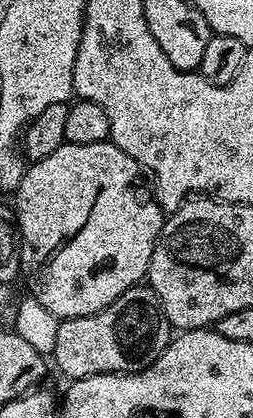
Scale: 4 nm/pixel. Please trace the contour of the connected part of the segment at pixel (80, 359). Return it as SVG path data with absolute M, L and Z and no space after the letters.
M141 284L122 292L102 312L63 319L58 336L54 336L54 352L50 358L68 380L99 374L139 374L162 356L173 337L174 327L168 323L158 296L151 286Z

